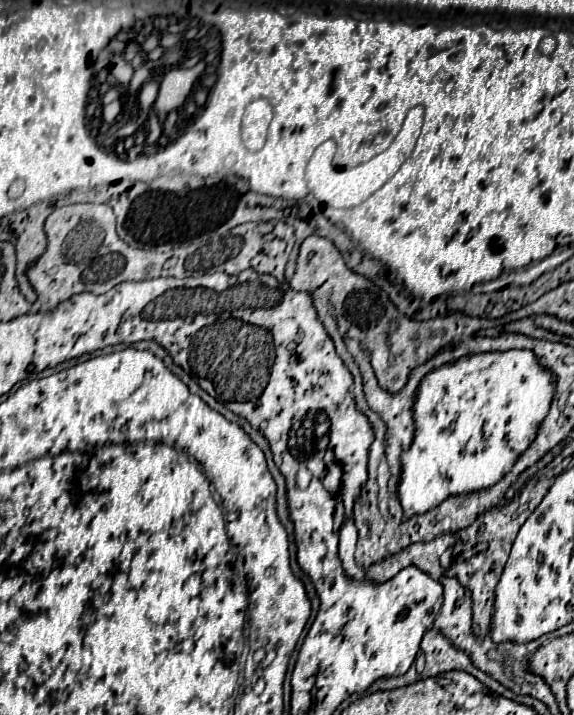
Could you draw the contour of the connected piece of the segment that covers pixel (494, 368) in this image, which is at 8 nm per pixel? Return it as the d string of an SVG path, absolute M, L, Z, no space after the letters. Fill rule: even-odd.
M529 349L465 355L455 363L447 363L429 371L415 391L413 443L401 453L401 477L397 489L403 517L409 519L413 515L427 513L451 495L469 495L481 489L489 489L501 481L511 471L519 455L535 439L539 425L549 413L555 385L555 373L545 369L537 355Z

